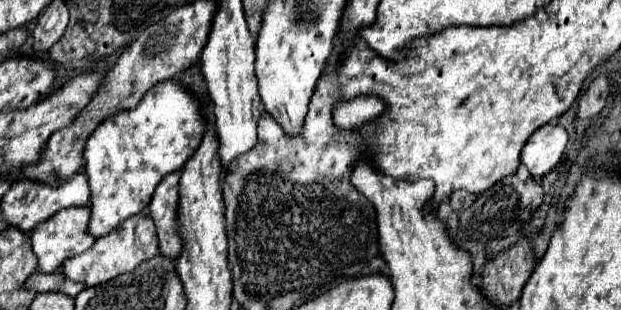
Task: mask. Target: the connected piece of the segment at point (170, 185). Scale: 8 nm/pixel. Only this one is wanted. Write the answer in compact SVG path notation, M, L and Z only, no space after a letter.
M180 171L166 175L162 183L156 187L152 201L148 205L148 215L154 221L160 239L158 245L160 253L170 259L176 259L182 251L182 239L178 237L178 223L176 223L178 179L180 179Z

